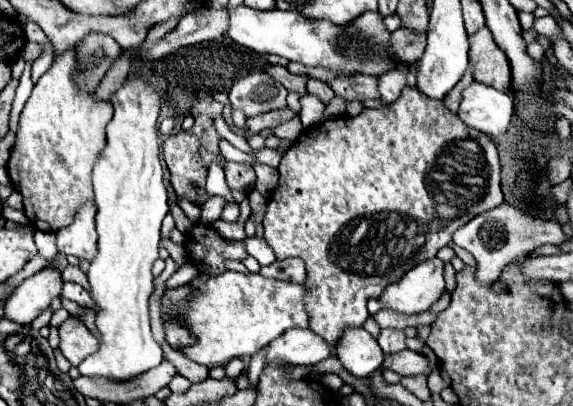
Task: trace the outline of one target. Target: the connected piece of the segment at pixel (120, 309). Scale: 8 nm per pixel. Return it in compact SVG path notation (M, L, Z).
M128 75L124 79L124 83L120 85L120 89L108 99L114 107L114 117L110 119L110 123L106 125L106 137L108 137L108 145L104 149L104 153L100 155L100 159L96 161L96 167L94 167L94 193L96 193L96 205L98 205L98 213L96 213L96 231L98 231L98 255L96 259L92 261L90 265L90 271L88 271L88 281L90 281L90 295L92 299L96 301L98 305L98 311L96 311L96 327L100 329L102 333L102 339L100 339L100 349L96 353L92 353L90 357L86 357L80 365L78 365L78 371L82 375L102 375L102 377L110 377L110 379L116 379L116 381L126 381L126 379L132 379L152 367L156 367L164 357L162 357L162 349L160 345L152 339L152 333L150 333L150 321L148 321L148 299L154 291L154 275L152 275L152 263L158 259L158 243L160 243L160 227L162 227L162 219L166 217L168 213L168 197L166 197L166 187L162 183L162 165L160 165L160 147L158 147L158 129L156 129L156 121L158 121L158 115L160 115L160 95L158 91L140 75Z

